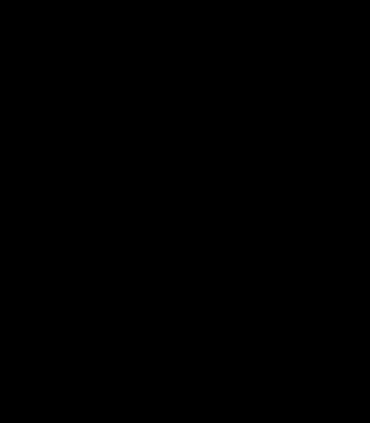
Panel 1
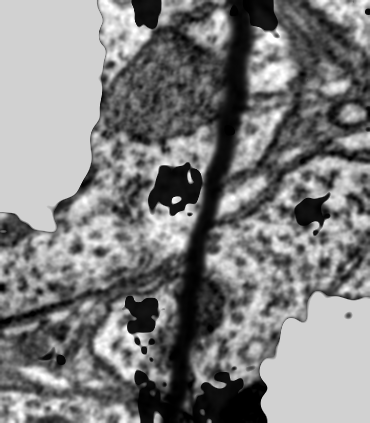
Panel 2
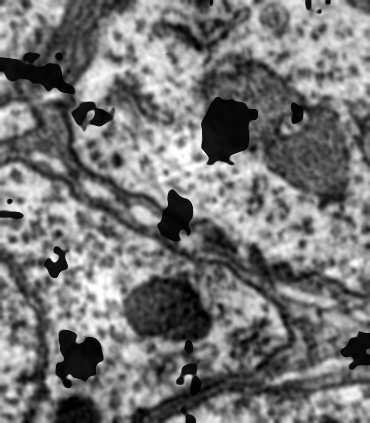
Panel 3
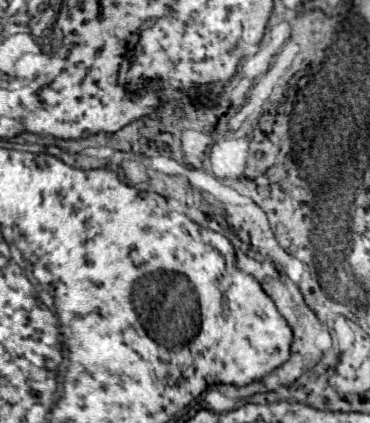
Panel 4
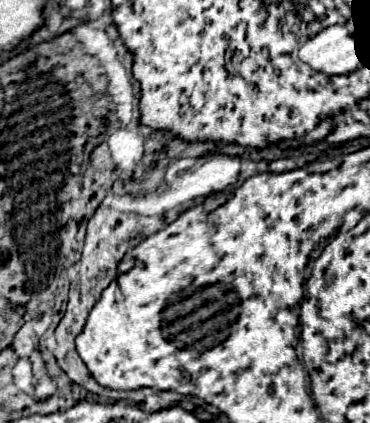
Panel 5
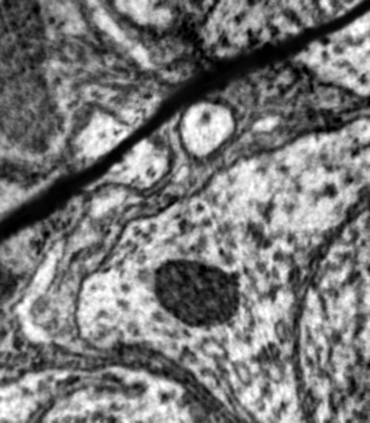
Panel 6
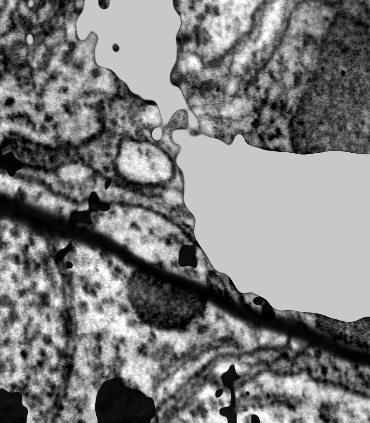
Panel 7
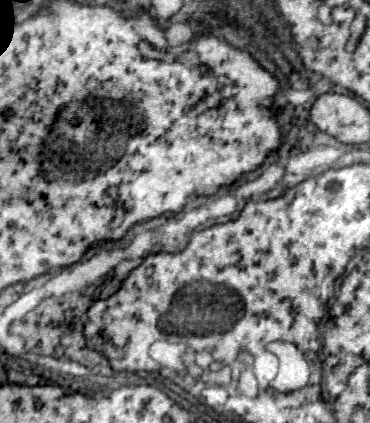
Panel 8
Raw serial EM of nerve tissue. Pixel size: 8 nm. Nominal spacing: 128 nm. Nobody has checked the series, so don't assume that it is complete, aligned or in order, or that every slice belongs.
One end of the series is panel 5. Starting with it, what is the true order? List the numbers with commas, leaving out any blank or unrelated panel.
5, 4, 7, 6, 8, 3, 2

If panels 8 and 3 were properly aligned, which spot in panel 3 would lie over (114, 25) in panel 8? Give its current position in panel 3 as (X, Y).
(255, 25)

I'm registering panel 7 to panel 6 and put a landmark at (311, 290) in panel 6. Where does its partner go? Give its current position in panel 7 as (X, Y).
(47, 267)

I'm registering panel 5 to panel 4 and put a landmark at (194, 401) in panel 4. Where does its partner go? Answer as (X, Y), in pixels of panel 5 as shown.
(174, 395)

